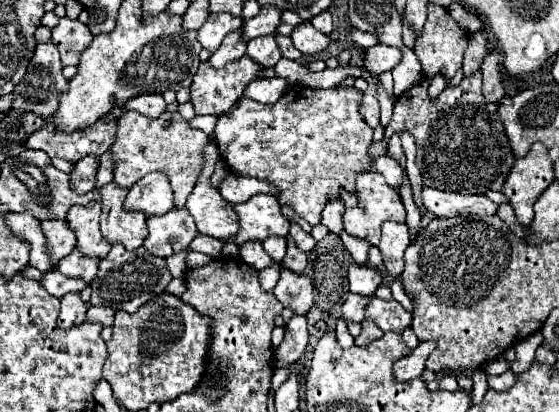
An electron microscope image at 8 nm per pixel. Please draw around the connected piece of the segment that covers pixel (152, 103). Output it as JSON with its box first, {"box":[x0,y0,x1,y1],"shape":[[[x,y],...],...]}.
{"box":[123,93,165,119],"shape":[[[147,93],[147,95],[137,95],[135,99],[129,99],[123,105],[125,111],[137,111],[149,119],[153,119],[155,115],[161,115],[165,111],[165,101],[161,95],[155,93]]]}

